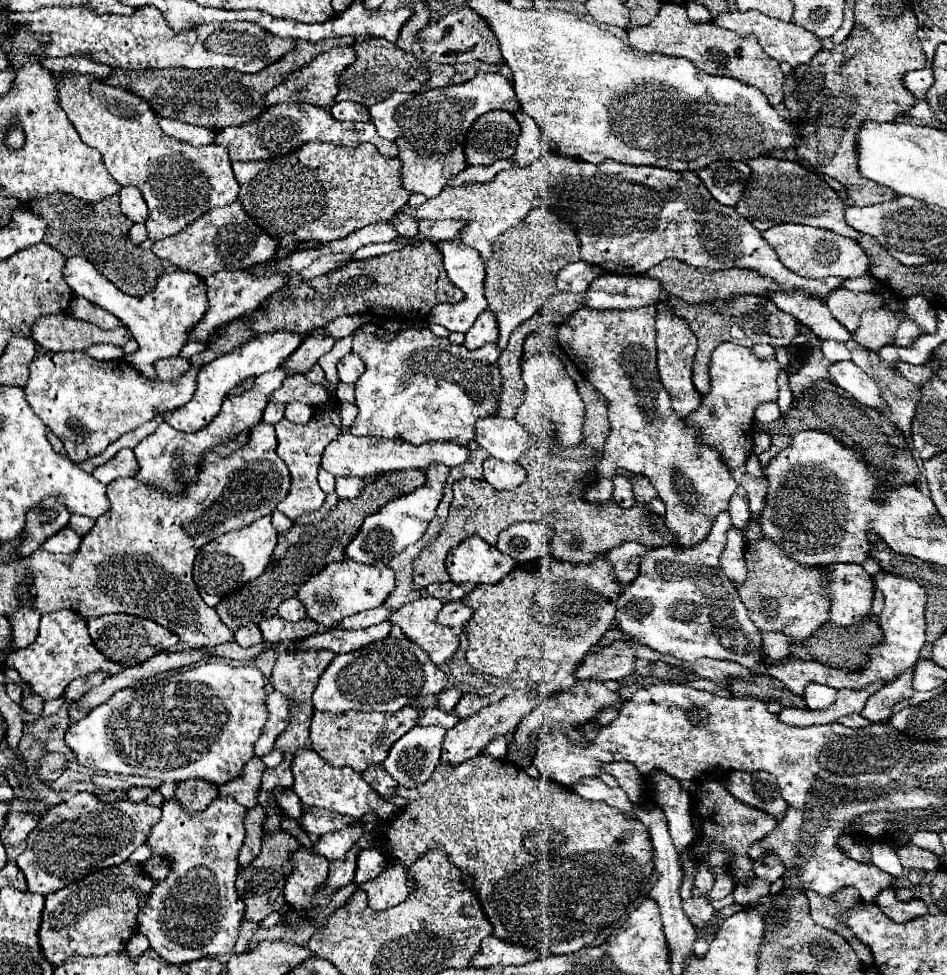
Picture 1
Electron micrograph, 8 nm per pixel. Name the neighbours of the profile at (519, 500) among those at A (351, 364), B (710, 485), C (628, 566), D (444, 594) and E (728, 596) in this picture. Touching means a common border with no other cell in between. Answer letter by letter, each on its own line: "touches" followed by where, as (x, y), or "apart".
A: apart
B: touches (609, 422)
C: touches (626, 542)
D: touches (438, 582)
E: touches (663, 545)

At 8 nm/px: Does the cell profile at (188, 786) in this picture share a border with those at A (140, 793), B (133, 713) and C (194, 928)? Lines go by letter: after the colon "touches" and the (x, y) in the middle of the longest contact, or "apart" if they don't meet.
A: apart
B: touches (199, 778)
C: touches (193, 813)

